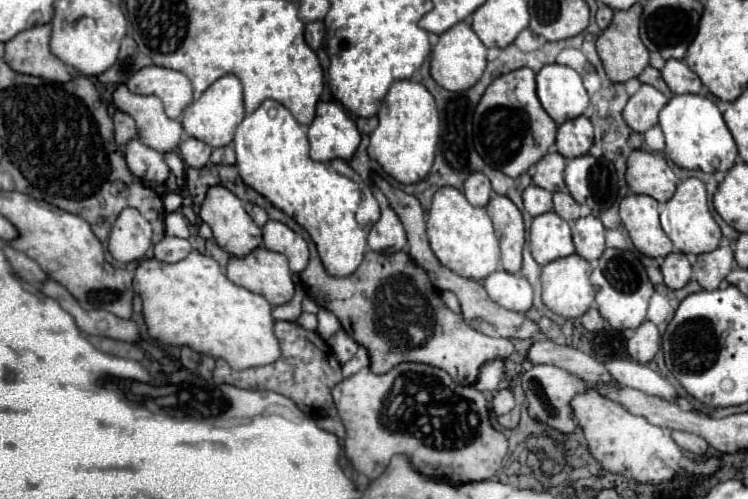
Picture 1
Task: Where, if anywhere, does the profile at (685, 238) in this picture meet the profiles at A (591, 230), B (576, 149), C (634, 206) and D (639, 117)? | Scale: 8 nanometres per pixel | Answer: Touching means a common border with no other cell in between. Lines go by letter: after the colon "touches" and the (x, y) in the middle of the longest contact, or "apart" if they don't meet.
A: apart
B: apart
C: touches (669, 238)
D: apart

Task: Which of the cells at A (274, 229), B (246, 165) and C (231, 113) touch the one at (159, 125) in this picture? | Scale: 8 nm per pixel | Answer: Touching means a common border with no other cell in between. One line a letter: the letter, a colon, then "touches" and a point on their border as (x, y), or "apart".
A: apart
B: apart
C: touches (183, 127)

